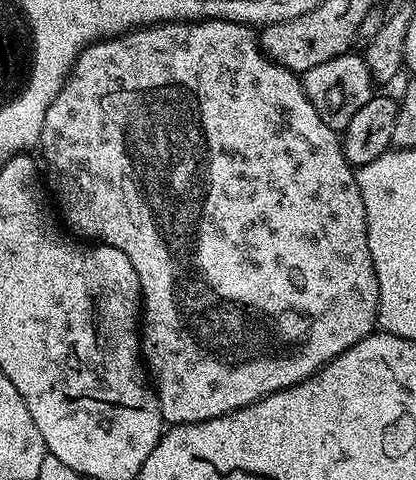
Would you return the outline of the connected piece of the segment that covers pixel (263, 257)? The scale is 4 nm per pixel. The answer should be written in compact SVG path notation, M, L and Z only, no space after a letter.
M206 18L203 22L159 22L157 26L143 26L141 30L130 30L127 34L118 35L117 38L104 38L101 42L93 42L92 45L85 46L80 52L80 56L74 61L74 67L71 68L70 74L64 79L56 100L52 100L52 104L48 104L48 116L44 116L44 128L40 132L38 141L40 151L42 150L43 159L41 158L41 161L44 163L44 178L48 183L49 193L50 190L54 193L55 199L53 198L53 201L56 203L56 210L61 221L79 239L120 248L120 252L124 252L124 256L128 256L128 260L132 260L132 268L136 268L144 307L144 321L140 326L140 354L148 367L153 389L158 395L158 407L162 410L163 423L170 426L183 426L193 422L212 420L216 416L224 416L231 414L233 410L251 406L254 402L259 402L261 398L267 398L268 395L275 394L278 390L286 390L289 386L295 386L306 378L312 377L327 362L331 362L333 358L340 356L348 348L352 348L352 344L375 333L378 320L378 281L372 264L372 252L368 252L366 213L364 212L364 200L360 196L355 167L351 166L344 156L339 131L328 128L328 124L324 124L320 112L316 112L316 108L312 108L312 100L308 100L308 96L304 92L301 77L294 71L284 68L278 62L272 61L264 53L255 27L248 26L244 22L233 22L223 18Z

